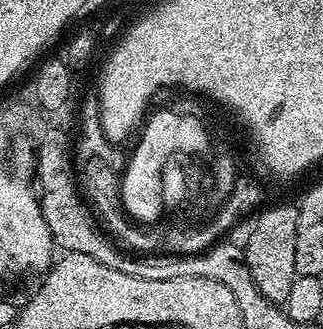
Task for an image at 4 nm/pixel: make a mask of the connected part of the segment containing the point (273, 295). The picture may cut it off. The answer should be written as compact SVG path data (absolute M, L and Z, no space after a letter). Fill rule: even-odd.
M298 205L271 206L260 209L254 215L255 223L247 234L245 249L249 272L253 272L253 280L269 301L276 304L286 303L289 288L293 288L293 280L297 277L295 272L295 253L297 245L297 216ZM268 209L268 210L267 210Z

